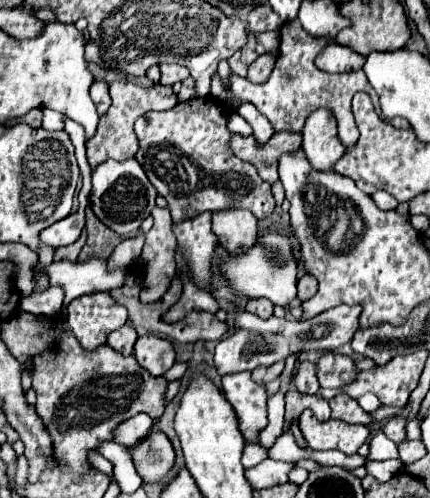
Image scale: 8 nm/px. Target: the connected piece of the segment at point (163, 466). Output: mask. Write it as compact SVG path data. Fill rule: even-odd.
M151 430L149 436L129 446L133 464L143 478L143 482L159 482L175 464L175 450L167 434L161 430Z

